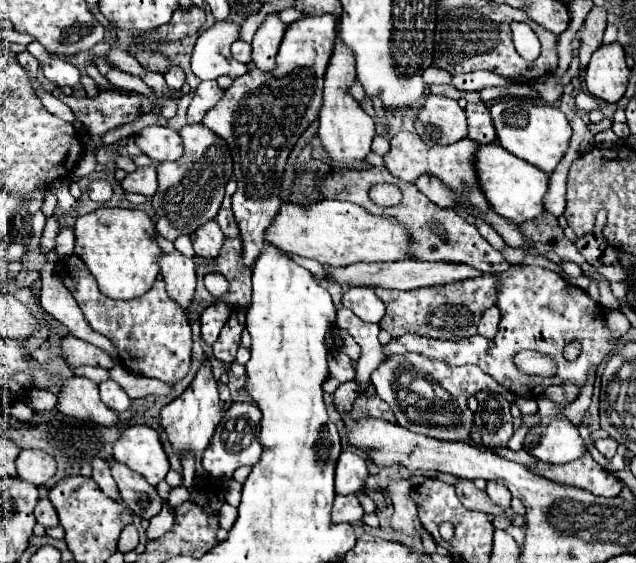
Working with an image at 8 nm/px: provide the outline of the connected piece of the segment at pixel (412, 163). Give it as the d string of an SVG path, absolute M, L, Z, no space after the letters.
M399 133L391 139L391 149L389 153L383 157L385 161L385 167L399 179L403 181L409 181L409 183L415 183L417 177L421 177L423 173L429 173L429 175L435 175L439 177L455 195L457 199L465 201L467 205L475 207L477 211L489 211L489 203L479 187L479 181L477 181L477 173L475 173L475 165L473 165L473 155L475 151L479 149L479 143L471 141L469 137L453 143L453 145L435 145L435 147L427 147L419 137L417 133Z

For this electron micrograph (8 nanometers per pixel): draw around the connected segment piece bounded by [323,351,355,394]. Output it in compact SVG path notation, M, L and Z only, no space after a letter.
M329 353L329 369L331 369L331 379L323 384L323 390L327 394L333 394L335 387L341 385L343 381L355 380L355 369L349 355L345 353Z

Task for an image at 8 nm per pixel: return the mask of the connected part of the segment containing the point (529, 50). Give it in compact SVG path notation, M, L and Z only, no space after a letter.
M513 23L513 43L517 53L527 59L527 61L535 61L539 55L539 41L537 35L529 29L529 25L525 23Z

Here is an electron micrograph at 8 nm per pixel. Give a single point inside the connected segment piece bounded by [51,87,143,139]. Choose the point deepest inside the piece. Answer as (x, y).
(114, 108)

